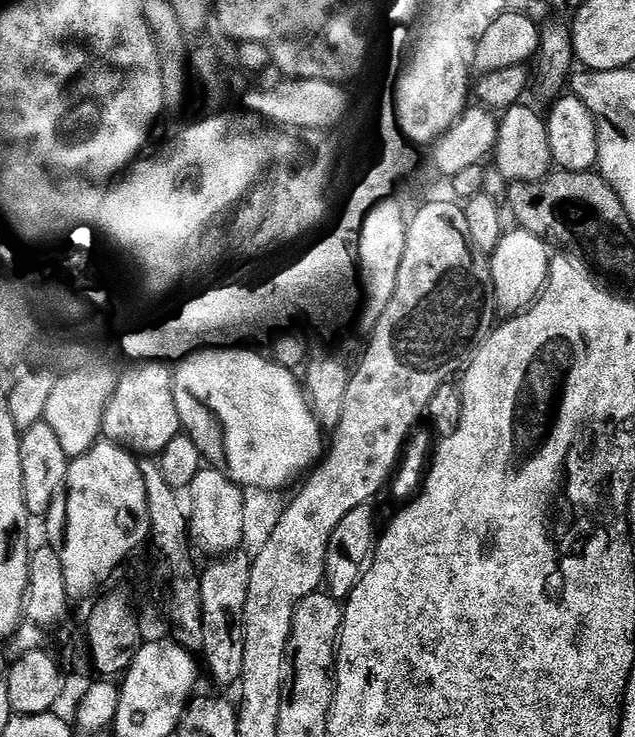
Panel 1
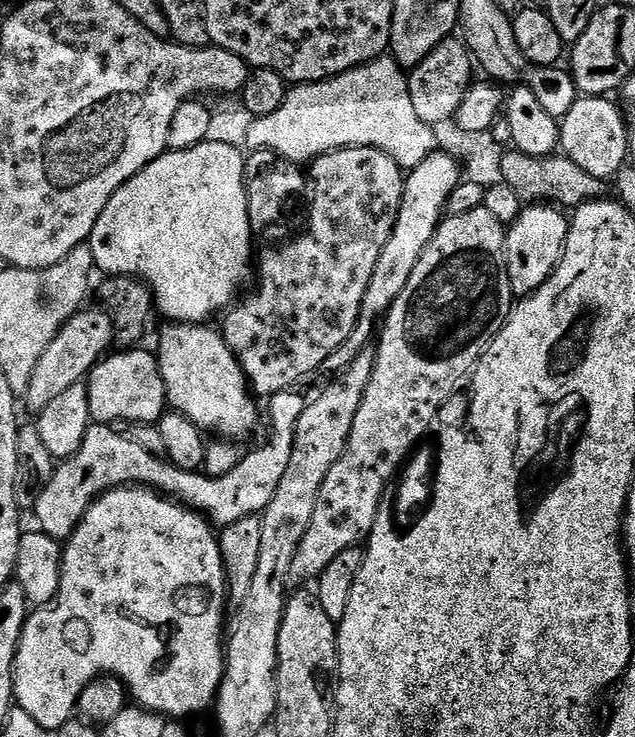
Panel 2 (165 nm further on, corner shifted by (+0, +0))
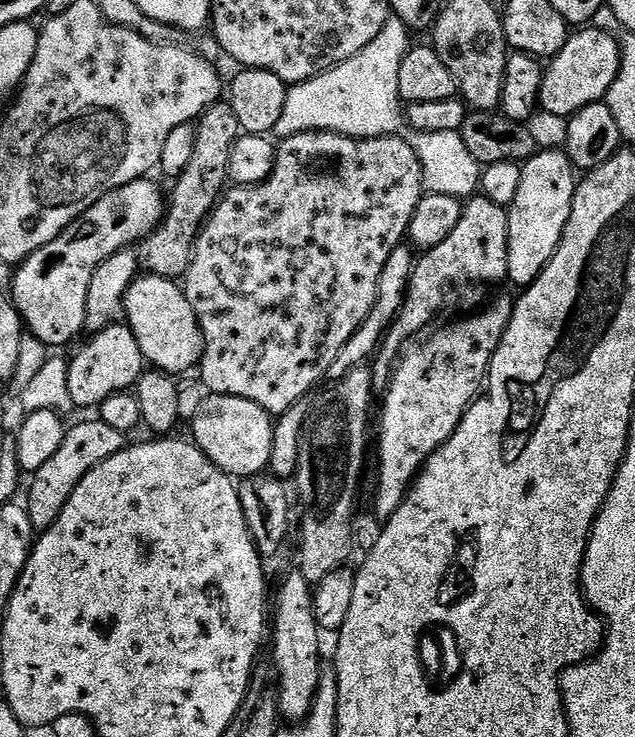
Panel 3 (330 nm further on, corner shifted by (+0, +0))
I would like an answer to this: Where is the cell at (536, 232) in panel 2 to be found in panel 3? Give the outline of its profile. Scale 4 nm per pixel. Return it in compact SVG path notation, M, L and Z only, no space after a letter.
M540 150L523 161L518 192L508 208L508 280L516 283L517 289L534 283L558 250L574 202L578 183L575 174L564 150Z

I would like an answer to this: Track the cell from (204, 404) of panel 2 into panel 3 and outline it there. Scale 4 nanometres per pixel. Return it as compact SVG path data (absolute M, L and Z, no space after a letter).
M140 274L124 295L123 315L128 329L138 338L145 361L153 369L177 374L195 365L202 355L200 324L190 302L186 302L183 287L175 279Z

